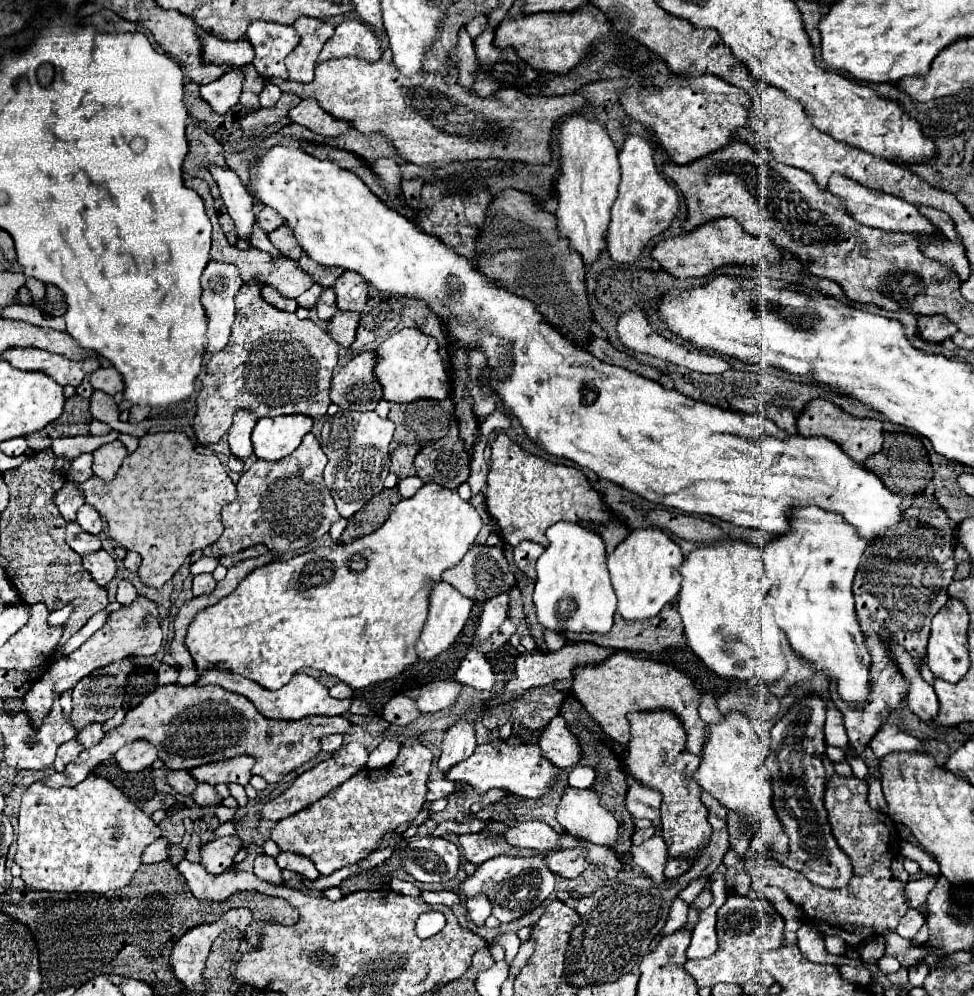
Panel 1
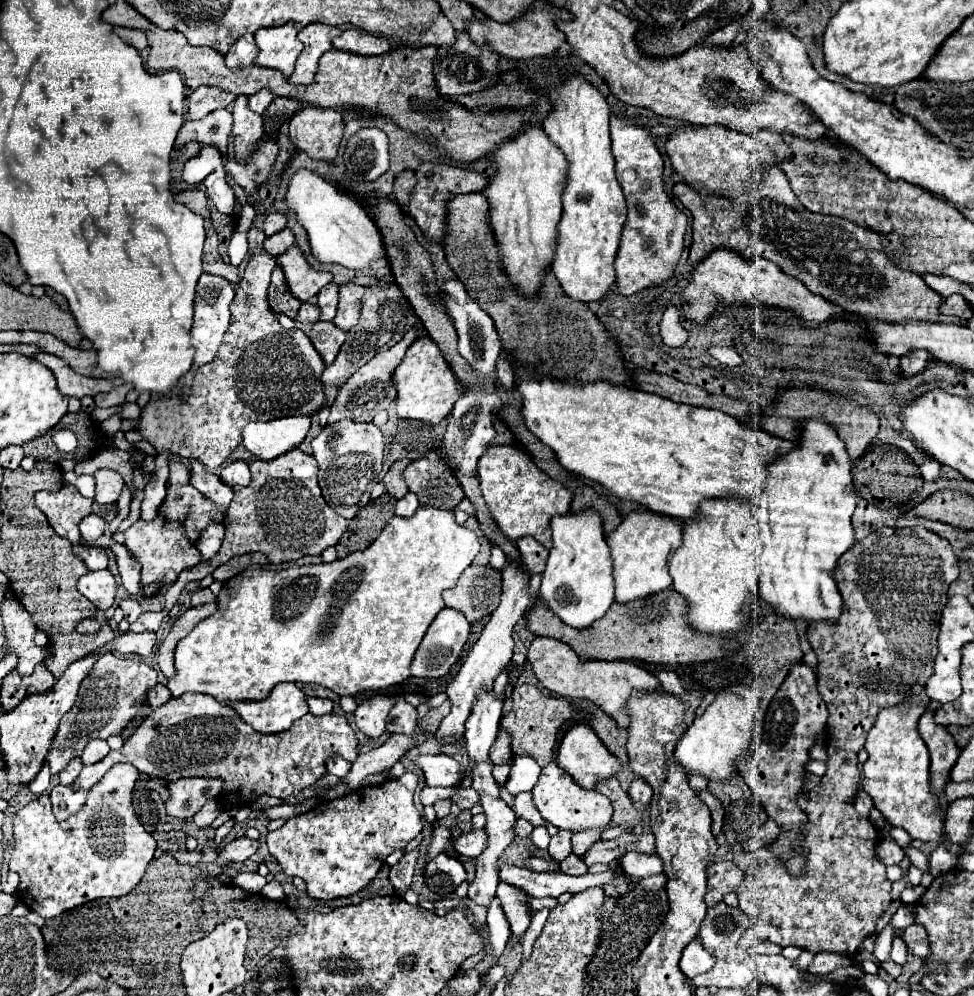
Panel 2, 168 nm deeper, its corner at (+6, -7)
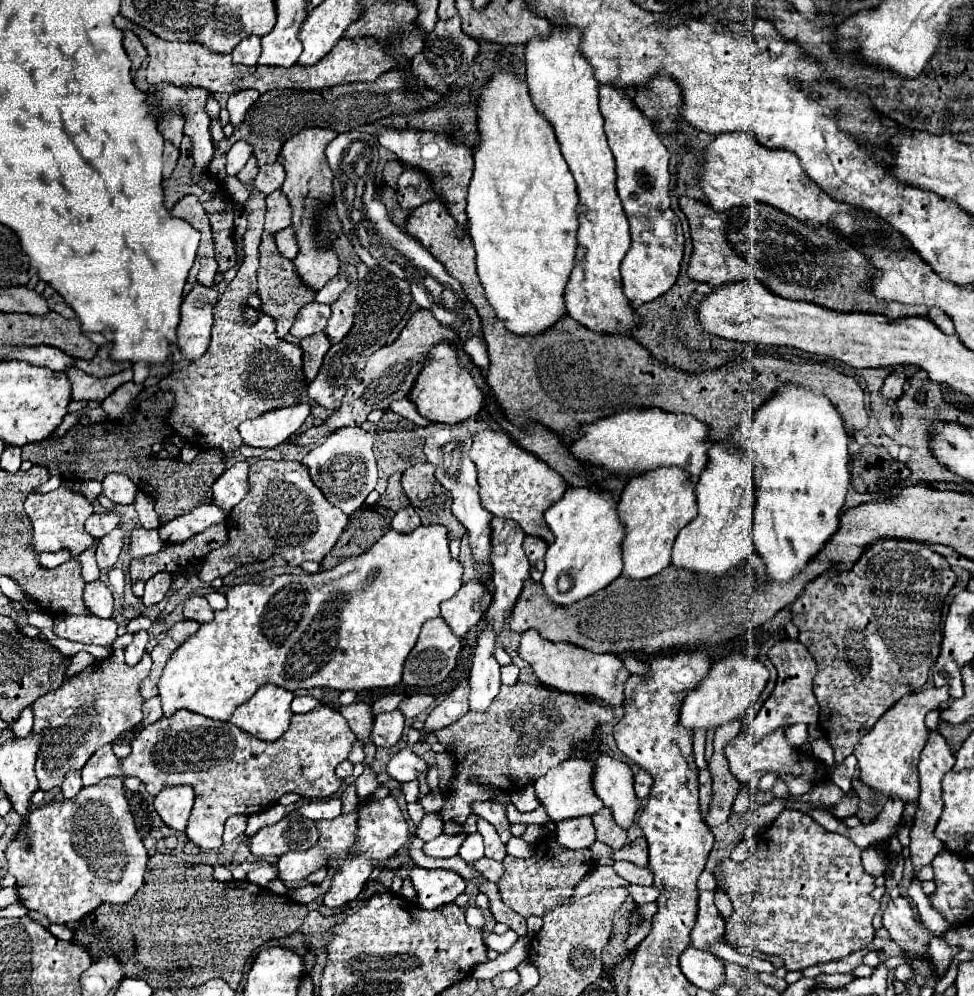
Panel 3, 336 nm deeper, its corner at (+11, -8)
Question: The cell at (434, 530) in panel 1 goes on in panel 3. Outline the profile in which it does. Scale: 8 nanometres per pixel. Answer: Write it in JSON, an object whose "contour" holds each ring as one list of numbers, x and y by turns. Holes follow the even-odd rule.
{"contour":[[420,525,410,533,398,533,398,531,390,529,366,553,362,553,360,557,346,557,344,561,340,561,336,567,332,567,328,571,302,573,302,575,278,575,278,577,266,579,266,583,234,585,226,593,228,607,222,609,222,611,216,611,214,619,210,623,200,625,200,629,190,639,186,639,180,645,180,649,176,649,174,655,168,659,166,669,164,669,164,673,158,681,158,691,160,691,164,715,172,715,178,709,188,709,188,711,200,713,204,717,212,717,212,719,218,719,218,721,228,721,232,717,232,713,240,705,250,701,250,697,258,691,258,687,262,687,266,683,280,685,288,691,310,689,310,687,330,687,330,689,336,689,336,691,348,691,348,689,364,691,364,689,374,689,374,687,394,687,402,681,402,667,404,667,404,661,406,661,408,653,416,645,416,639,420,635,420,627,424,625,424,621,440,615,440,603,450,599,460,589,462,573,464,573,462,563,450,555,448,531,444,529,444,525]]}

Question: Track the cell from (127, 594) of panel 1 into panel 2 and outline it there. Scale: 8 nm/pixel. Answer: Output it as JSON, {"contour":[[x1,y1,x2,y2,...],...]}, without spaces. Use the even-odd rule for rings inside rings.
{"contour":[[123,600,121,602,121,610,125,612,125,620,127,622,135,622,141,616,141,604,137,600]]}

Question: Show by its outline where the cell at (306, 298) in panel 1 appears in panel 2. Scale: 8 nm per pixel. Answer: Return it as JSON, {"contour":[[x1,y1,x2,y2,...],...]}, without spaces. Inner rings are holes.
{"contour":[[303,304,301,306,301,310,299,310,299,316,297,316,297,320,299,322,311,322,311,324,315,324,315,322,319,322,319,314,321,314,321,310,319,310,319,306,317,304]]}

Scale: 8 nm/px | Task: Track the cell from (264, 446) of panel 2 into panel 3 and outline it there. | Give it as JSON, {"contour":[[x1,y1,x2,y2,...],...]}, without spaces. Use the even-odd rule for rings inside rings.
{"contour":[[300,403,296,407,284,407,268,411,256,419,248,419,238,427,238,431,246,445,268,449,292,437,302,427,308,415,310,415,310,405]]}

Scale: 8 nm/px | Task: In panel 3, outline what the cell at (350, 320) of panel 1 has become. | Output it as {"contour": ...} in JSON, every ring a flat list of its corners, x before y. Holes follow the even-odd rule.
{"contour":[[316,333,316,335,308,335,304,339,300,339,300,347,304,353,304,373,306,373,306,381,312,381,316,377,316,373,322,367,324,355,330,347,330,339,326,333]]}

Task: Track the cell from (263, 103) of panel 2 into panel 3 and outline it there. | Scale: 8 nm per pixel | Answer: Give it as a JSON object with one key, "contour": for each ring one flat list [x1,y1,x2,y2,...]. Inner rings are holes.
{"contour":[[246,89,246,91,240,91,240,93,232,93,230,99,228,99,228,113,230,113,230,123,232,127,238,127,244,119,246,119,246,113,248,109,252,107,252,103,260,97,258,91,254,89]]}

